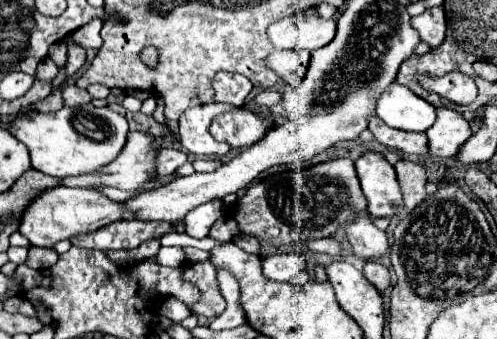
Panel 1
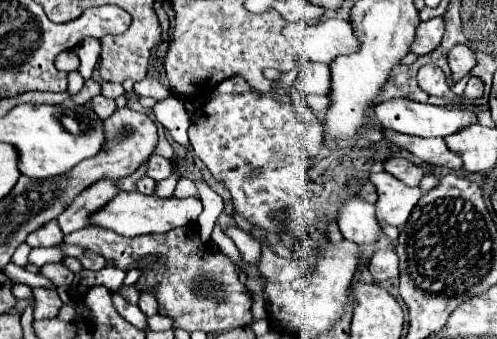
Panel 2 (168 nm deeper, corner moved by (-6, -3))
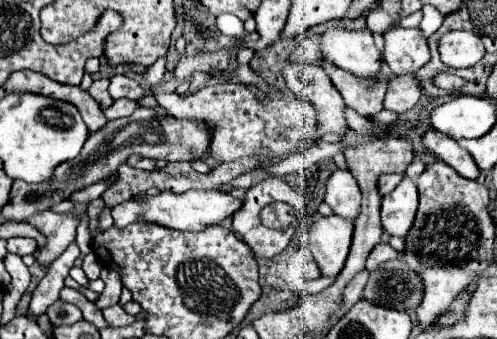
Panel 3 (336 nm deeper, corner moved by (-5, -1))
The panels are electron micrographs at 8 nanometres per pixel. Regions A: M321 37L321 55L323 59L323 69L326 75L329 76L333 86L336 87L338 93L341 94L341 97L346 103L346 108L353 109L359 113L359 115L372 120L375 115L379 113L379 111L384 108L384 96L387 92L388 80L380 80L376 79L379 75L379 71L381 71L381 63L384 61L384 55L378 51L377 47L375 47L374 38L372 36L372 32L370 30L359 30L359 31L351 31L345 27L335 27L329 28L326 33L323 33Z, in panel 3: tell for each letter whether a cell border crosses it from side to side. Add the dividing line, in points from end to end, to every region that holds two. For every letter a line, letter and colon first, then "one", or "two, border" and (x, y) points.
A: two, border (323, 59), (332, 62), (339, 68), (347, 70), (364, 81), (376, 79)

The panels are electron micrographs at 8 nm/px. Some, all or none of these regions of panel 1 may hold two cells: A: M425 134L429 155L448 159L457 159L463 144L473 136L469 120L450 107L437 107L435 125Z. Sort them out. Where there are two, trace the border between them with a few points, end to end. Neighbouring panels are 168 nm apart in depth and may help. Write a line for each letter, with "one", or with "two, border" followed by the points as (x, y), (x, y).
A: one

